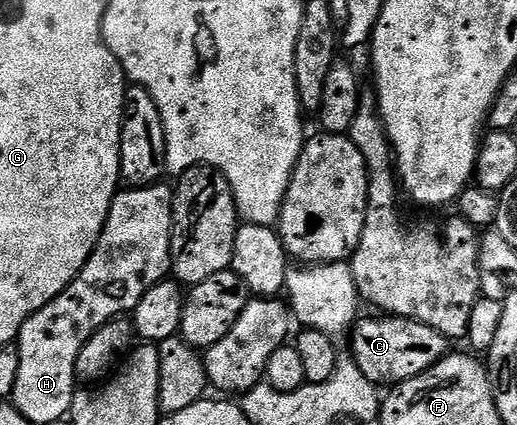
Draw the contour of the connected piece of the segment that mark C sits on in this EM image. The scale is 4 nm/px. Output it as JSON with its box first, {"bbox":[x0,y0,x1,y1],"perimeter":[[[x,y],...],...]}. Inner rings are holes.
{"bbox":[350,317,449,385],"perimeter":[[[379,317],[383,319],[360,318],[350,332],[350,350],[357,365],[369,381],[376,385],[404,383],[437,365],[437,361],[449,354],[449,340],[437,329],[416,319]]]}

